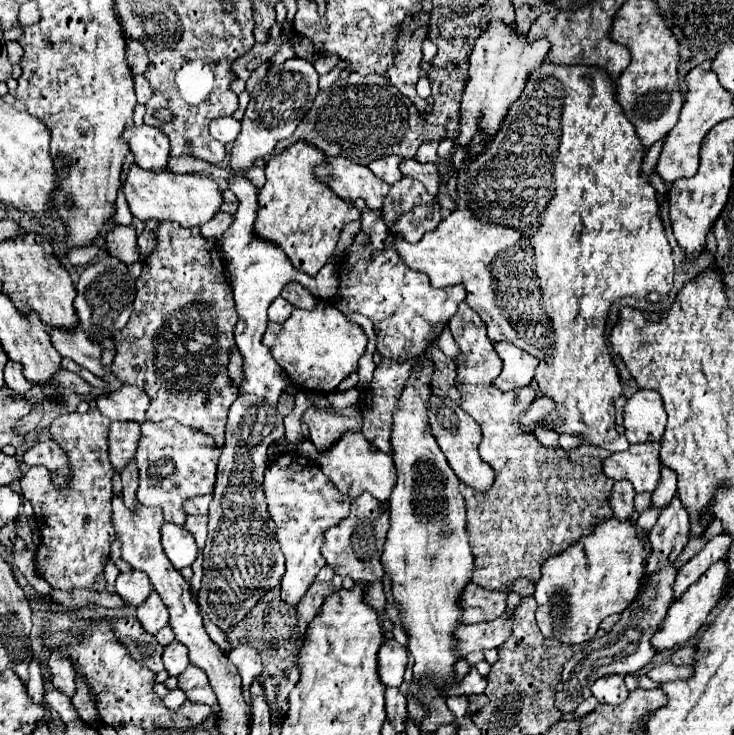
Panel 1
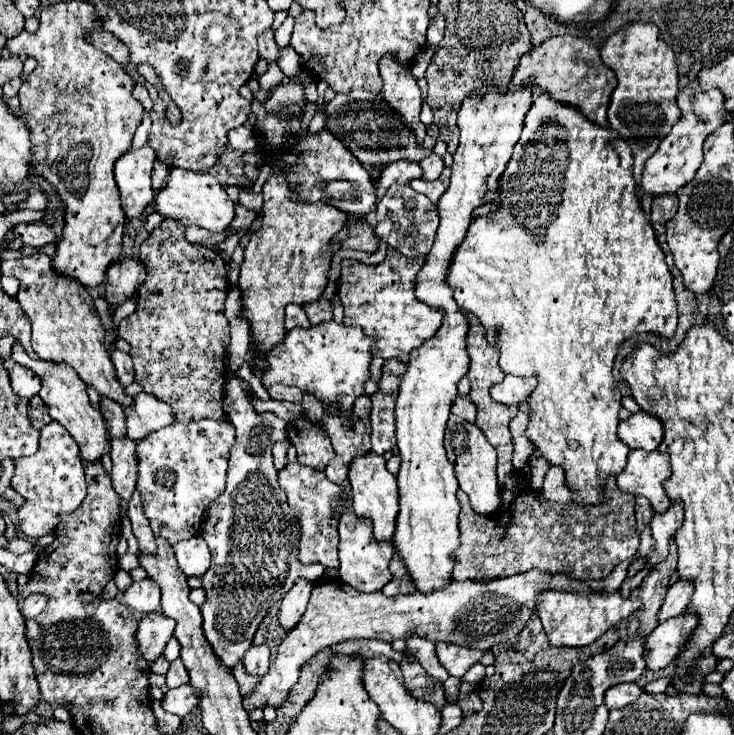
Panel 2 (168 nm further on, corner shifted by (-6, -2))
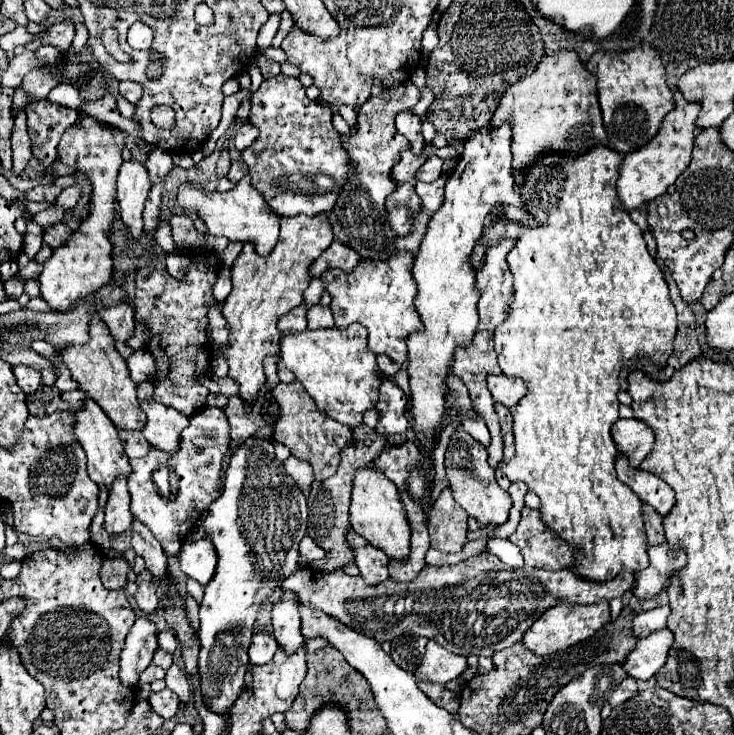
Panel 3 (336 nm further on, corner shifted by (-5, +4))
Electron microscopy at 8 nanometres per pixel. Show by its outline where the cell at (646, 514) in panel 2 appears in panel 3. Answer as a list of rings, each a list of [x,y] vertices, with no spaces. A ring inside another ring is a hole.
[[[643,504],[643,524],[645,524],[645,534],[647,534],[647,544],[655,546],[665,542],[663,536],[663,516],[659,512],[653,512],[653,508],[649,508],[649,504]]]

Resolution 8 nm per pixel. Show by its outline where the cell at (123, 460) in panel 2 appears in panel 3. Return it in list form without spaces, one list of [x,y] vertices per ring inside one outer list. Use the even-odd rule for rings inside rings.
[[[119,476],[109,490],[109,500],[105,506],[105,530],[109,534],[123,534],[131,528],[133,514],[129,510],[129,492],[127,478]]]

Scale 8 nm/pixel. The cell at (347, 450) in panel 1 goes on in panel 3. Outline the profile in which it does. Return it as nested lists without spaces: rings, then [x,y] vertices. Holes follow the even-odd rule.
[[[371,464],[369,468],[359,468],[355,482],[353,482],[353,496],[351,496],[351,526],[357,534],[361,534],[369,544],[381,548],[389,558],[403,560],[409,556],[409,524],[407,516],[397,492],[397,486],[383,476],[381,470]]]

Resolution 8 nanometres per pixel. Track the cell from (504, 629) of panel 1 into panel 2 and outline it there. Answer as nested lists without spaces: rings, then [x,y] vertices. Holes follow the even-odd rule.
[[[438,642],[436,644],[436,656],[438,656],[438,662],[446,668],[446,672],[450,676],[462,678],[482,658],[482,652],[466,650],[462,646]]]

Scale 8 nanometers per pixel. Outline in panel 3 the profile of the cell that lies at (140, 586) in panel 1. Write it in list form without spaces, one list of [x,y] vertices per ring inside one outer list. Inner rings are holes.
[[[143,582],[137,586],[135,602],[141,608],[143,614],[153,614],[159,608],[159,596],[157,596],[157,586],[155,582]]]

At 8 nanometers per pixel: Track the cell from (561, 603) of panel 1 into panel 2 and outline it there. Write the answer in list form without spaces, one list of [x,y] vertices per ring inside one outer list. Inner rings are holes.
[[[550,590],[546,594],[540,594],[540,606],[536,610],[538,618],[542,620],[546,638],[552,646],[586,646],[594,640],[598,640],[608,628],[616,626],[618,622],[626,620],[630,614],[634,614],[636,606],[640,602],[632,602],[630,598],[622,598],[616,594],[572,594],[562,590]]]

